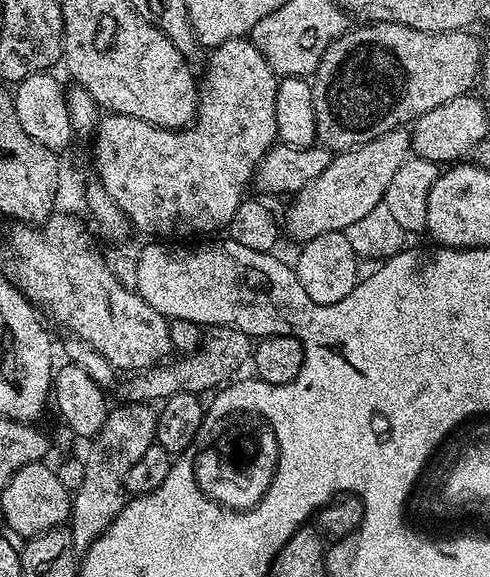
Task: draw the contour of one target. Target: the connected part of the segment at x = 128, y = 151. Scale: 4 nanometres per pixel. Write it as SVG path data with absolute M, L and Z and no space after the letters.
M245 37L227 39L222 45L212 46L210 53L213 54L205 65L205 74L199 77L197 116L192 125L184 129L163 129L141 119L109 113L100 118L92 138L96 180L125 212L130 226L136 232L138 229L141 233L150 233L153 239L220 234L217 232L228 227L236 215L257 164L277 141L275 107L279 78L267 59L263 59L252 40Z

